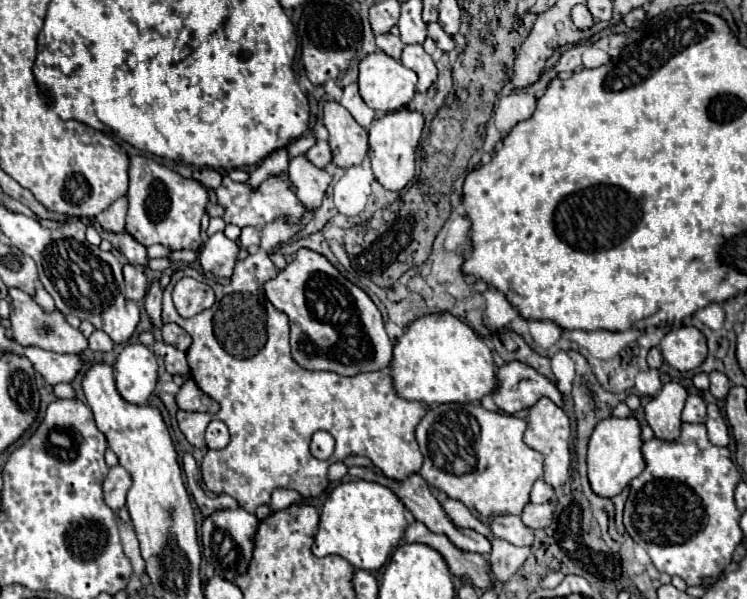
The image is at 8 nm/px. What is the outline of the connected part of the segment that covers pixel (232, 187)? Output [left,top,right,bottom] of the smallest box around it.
[216,173,306,229]

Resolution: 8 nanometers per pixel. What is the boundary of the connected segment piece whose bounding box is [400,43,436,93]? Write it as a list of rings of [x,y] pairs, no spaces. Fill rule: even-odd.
[[[406,45],[400,63],[418,75],[418,91],[424,93],[436,81],[436,65],[422,45]]]

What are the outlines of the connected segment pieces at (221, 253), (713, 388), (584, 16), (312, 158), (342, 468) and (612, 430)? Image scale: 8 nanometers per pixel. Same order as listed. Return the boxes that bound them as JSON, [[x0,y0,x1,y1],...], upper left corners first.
[[198,231,238,277],[710,371,730,399],[572,5,594,29],[306,139,332,169],[328,463,348,483],[588,417,644,497]]

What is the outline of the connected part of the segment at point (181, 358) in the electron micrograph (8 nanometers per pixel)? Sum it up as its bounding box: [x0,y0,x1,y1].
[154,341,190,377]

